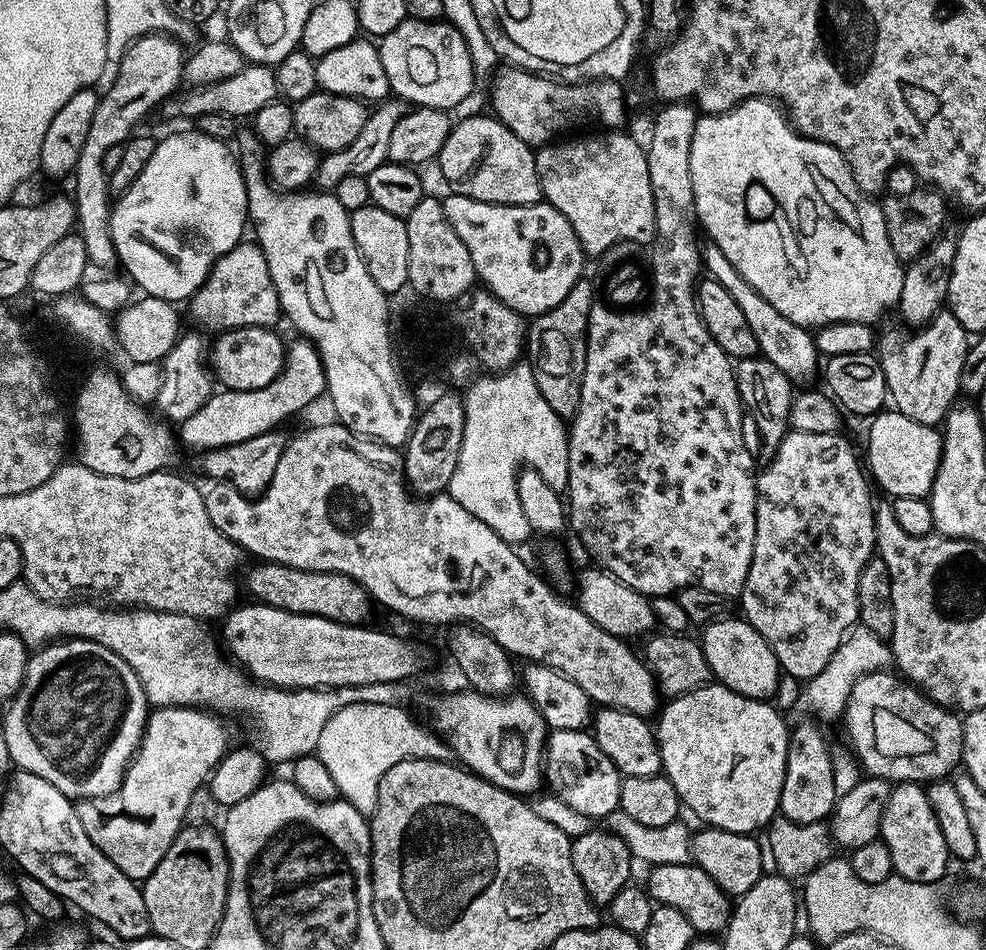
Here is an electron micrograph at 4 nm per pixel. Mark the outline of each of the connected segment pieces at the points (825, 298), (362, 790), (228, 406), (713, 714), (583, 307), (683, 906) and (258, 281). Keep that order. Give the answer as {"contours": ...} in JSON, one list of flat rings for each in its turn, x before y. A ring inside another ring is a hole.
{"contours":[[[767,98,743,100,725,112,701,115,694,126,694,140,690,142,690,182,694,182,694,216,703,235,705,232,707,239,716,244,718,250,722,250,730,266,734,266,734,270,738,270,738,274,742,274,742,278,746,278,746,282,750,282,750,286,754,286,754,290,758,290,758,294,762,294,762,298,766,298,766,302,770,302,770,306,774,306,778,314,790,318,790,322,809,330,823,328,824,325,834,322,867,324,876,322,887,308,895,309,899,305,905,265,890,246,883,207,877,201,876,204,872,201,875,199,866,198,858,182,854,182,854,174,842,154,826,142,801,136,792,127,779,103]],[[354,702,354,706,342,706,342,710,322,726,314,755,334,778,339,799,354,806,354,810,366,818,372,817,378,806,378,782,382,782,382,774,386,774,390,766,414,758,449,759,450,749,443,739,431,727,418,724,406,709,399,704]],[[296,338,293,344,287,345,284,369,280,371,278,378,274,378,274,382,270,382,270,386,245,392,217,391,197,412,190,414,190,418,179,425,179,443,183,447,185,444,186,447,193,448,196,454,203,454,215,448,246,442,246,438,258,438,258,434,279,429,283,420,300,414,304,406,325,392,324,367,316,353,316,347,309,340]],[[709,682,703,688,673,696,667,703,655,717,654,731,660,751,660,767,663,775,674,782,681,805,704,820,700,822,709,828,737,834,752,834,755,828,767,829,780,810,789,725,784,725,783,718,771,708,773,705,769,701,746,698,719,682]],[[582,278,558,306,535,317,526,328,526,363,532,367,534,382,538,382,542,398,546,398,550,410,564,422,571,421,578,410,593,303,592,284,588,278]],[[694,862,679,864,678,866,655,865,651,869,646,883,646,891,657,905,665,904,678,910,690,922,693,933,720,934,728,926,728,917,732,915,733,905,730,903,728,893,724,892],[729,903,729,904,728,904]],[[238,243,234,250,222,254,222,258,218,258,218,262,212,265,206,282,187,301,186,308,194,323,215,330,272,328,276,323,281,323,278,290,274,290,264,251,260,249,259,243,248,243]]]}

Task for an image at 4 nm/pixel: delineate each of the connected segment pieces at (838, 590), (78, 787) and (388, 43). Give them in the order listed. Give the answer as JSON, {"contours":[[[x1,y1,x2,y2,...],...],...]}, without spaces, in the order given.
{"contours":[[[789,431,784,441,778,446,774,458,767,461,759,469,756,478,756,533,754,534,754,554,750,562,750,570,746,574,744,588,740,591,738,603,743,619,748,621,762,638,766,638,768,645,774,650,774,658,778,658,781,669,788,672,799,682,807,682,822,674,826,662,834,658,834,650,848,635,850,629,856,627,860,615,858,614,858,578,862,578,862,570,866,562,872,559,876,552,876,527,874,526,873,489,870,487,869,477,866,475,862,462,856,458,856,452,843,440,840,434,806,434,805,432]],[[65,638,59,642,49,642,29,655,28,669,26,670,26,678,22,682,22,690,18,690,16,697,5,708,8,709,4,712,2,731,6,734,6,750,8,751,9,761,17,769,29,771,30,774,36,774,39,778,46,779,54,787,57,787,62,794,71,797,76,802,98,798,118,790,118,786,128,769,128,763,132,761,137,748,140,746,140,739,144,736,144,727,148,724,150,711,148,696,144,692,142,682,136,677,132,667,124,659,118,654,106,650,106,646,95,644,92,640,74,640,71,638]],[[409,18,394,26,378,47,389,89,409,105,453,110,472,92,474,71,470,52,452,24]]]}

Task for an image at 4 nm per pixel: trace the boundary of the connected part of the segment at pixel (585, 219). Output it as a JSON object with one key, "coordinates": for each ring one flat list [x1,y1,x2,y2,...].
{"coordinates":[[604,130,599,134,584,134,581,140,572,140,576,138,564,138,559,142,543,145,536,152,536,169,538,170,538,178,540,179,540,195,550,205,554,206,554,210,558,210,558,214,562,214,562,218,566,218,566,222,570,222,570,226,574,226,574,234,578,238,578,242,582,246,585,257,599,258,603,252,610,250,610,246,615,244,623,244,627,242,629,245,648,244,651,245,656,238,656,215,654,214,654,198,650,190,650,166,646,166,646,158,648,153,645,145,640,144,632,136,627,136,624,130]]}

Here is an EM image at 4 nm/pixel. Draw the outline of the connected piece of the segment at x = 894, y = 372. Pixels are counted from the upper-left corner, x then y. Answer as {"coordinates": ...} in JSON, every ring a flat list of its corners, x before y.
{"coordinates":[[941,310,931,322,908,335,912,336,899,336,896,332,888,332,878,340,878,359,886,378,891,407,897,412,906,414,906,418,914,418,914,422,933,426,943,425,944,417,957,403,956,396,961,395,962,362,966,362,970,343,969,333,965,332,951,311]]}

